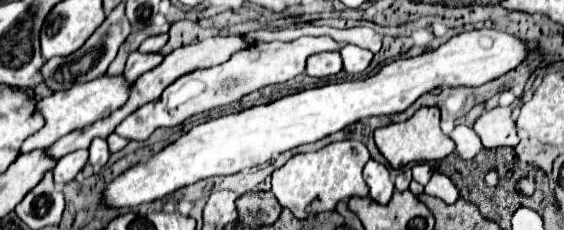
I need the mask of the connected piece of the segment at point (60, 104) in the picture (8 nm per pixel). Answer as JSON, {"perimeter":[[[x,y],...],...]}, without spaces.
{"perimeter":[[[123,75],[119,77],[97,77],[95,81],[87,81],[87,83],[77,83],[71,89],[65,91],[57,91],[45,99],[41,99],[37,103],[37,113],[43,115],[45,125],[33,133],[31,137],[25,139],[25,143],[21,145],[21,155],[31,153],[33,149],[49,149],[55,141],[59,141],[61,137],[65,137],[67,133],[75,131],[75,129],[83,129],[87,125],[93,125],[95,121],[109,117],[117,107],[121,107],[127,97],[129,97],[129,89],[131,85],[123,79]]]}

